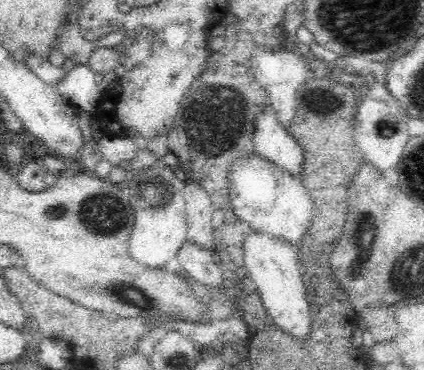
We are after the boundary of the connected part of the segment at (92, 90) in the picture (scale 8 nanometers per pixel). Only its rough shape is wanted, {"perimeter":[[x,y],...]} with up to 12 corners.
{"perimeter":[[88,64],[75,65],[56,90],[88,114],[102,95]]}

